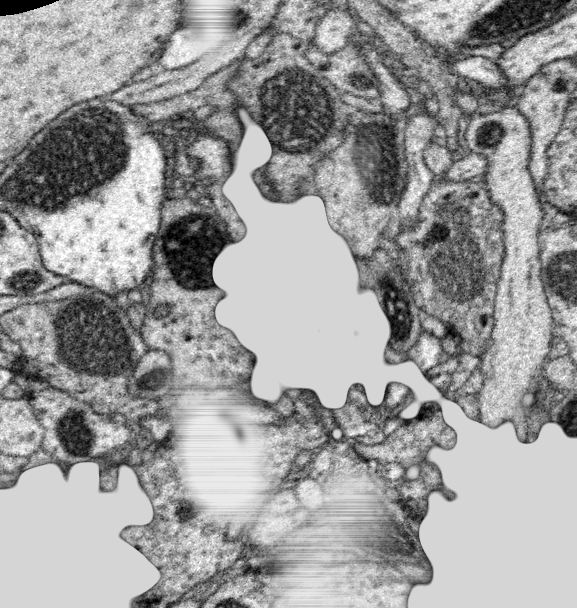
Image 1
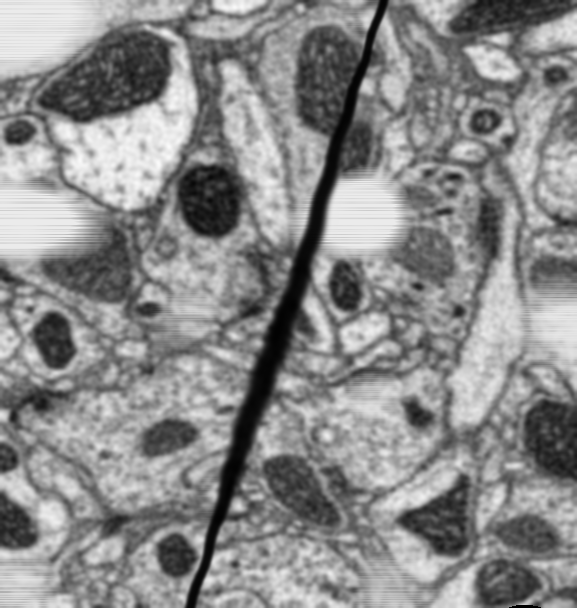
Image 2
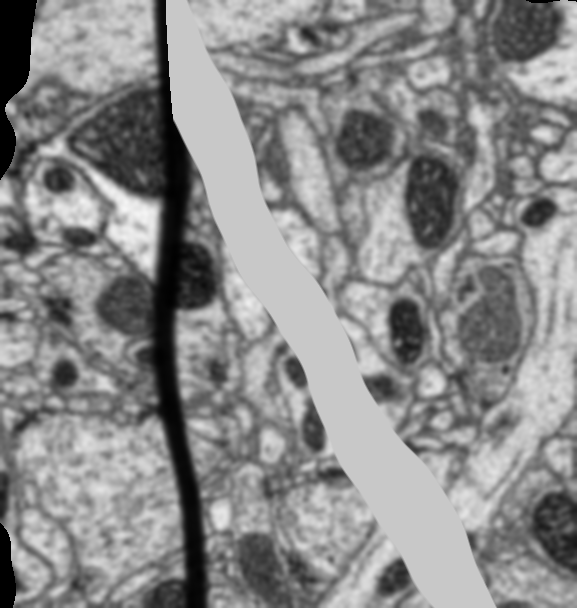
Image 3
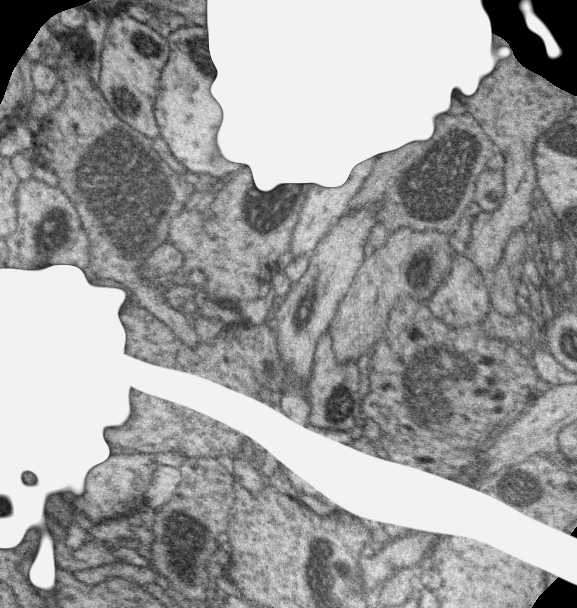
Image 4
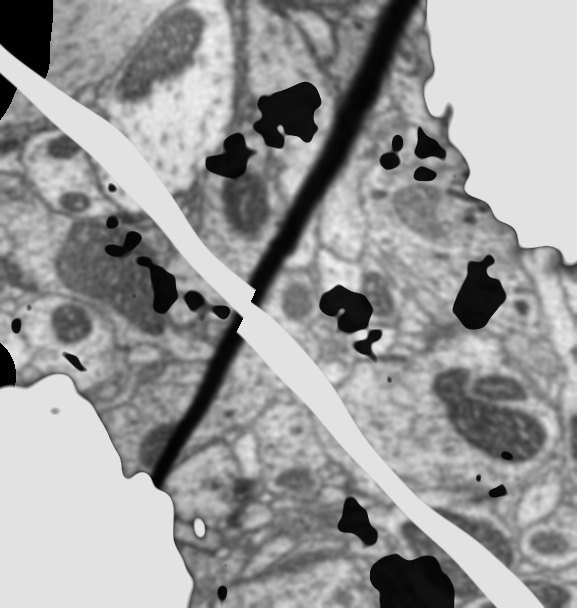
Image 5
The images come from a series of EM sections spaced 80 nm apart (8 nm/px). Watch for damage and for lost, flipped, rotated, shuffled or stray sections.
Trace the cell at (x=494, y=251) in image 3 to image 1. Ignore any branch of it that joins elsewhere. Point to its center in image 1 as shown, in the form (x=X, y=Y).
(x=471, y=167)

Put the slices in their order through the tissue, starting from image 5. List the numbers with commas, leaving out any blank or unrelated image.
5, 4, 2, 1, 3

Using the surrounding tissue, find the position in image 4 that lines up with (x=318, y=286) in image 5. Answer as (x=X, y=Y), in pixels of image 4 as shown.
(x=296, y=371)

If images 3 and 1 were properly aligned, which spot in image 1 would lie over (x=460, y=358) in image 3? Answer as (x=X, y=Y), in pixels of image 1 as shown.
(x=444, y=309)

